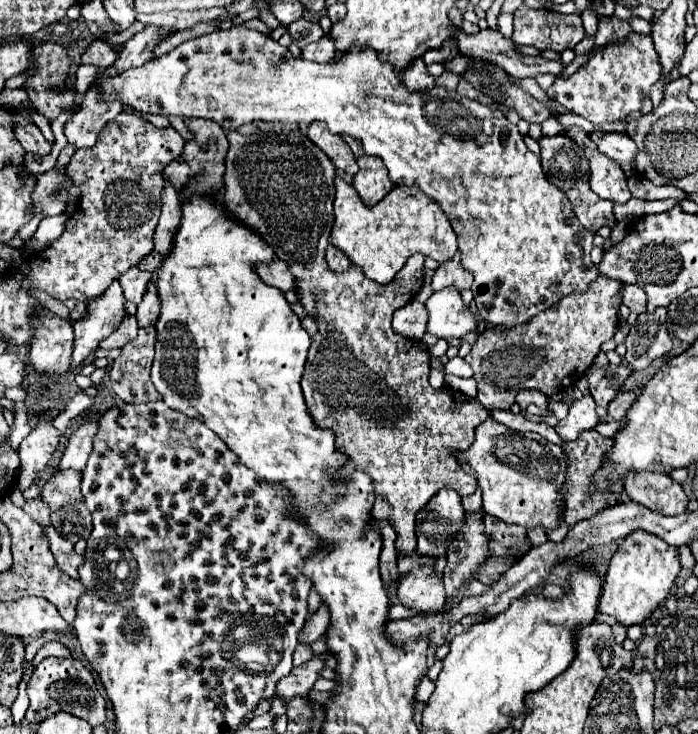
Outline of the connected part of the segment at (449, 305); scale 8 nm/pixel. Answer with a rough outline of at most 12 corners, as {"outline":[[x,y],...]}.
{"outline":[[452,286],[426,302],[426,332],[464,338],[478,328]]}

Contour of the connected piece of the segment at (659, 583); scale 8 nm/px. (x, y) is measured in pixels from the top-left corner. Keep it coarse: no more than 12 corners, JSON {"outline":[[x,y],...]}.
{"outline":[[644,530],[610,560],[600,612],[644,622],[668,598],[676,546]]}

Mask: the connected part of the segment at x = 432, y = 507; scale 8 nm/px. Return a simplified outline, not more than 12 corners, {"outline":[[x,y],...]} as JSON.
{"outline":[[440,490],[416,522],[416,552],[444,556],[464,526],[456,490]]}

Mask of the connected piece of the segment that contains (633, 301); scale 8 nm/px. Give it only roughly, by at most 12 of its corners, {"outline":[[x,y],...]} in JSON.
{"outline":[[624,284],[620,304],[634,314],[646,312],[646,294],[636,284]]}

